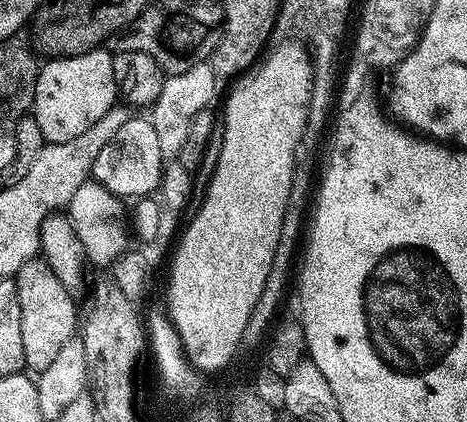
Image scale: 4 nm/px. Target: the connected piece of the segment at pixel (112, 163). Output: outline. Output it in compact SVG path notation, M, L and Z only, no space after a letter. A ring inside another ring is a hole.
M134 116L123 123L110 143L99 151L91 175L98 184L107 187L113 194L123 199L139 199L150 196L160 186L164 166L158 136L150 118Z

